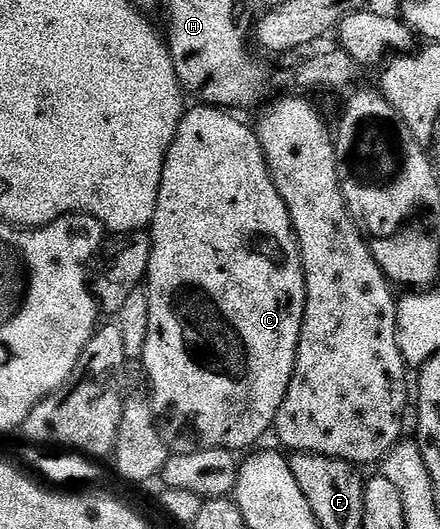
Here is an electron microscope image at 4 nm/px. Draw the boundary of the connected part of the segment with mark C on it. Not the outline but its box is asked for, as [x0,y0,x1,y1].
[142,106,306,452]

